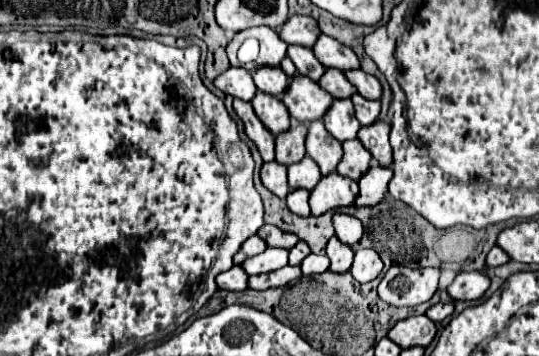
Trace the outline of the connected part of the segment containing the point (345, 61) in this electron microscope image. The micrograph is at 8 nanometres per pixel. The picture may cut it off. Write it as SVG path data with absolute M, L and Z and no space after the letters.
M321 35L313 47L315 57L325 65L325 67L333 67L339 71L351 71L351 69L359 69L359 59L357 55L347 47L341 45L339 41Z

